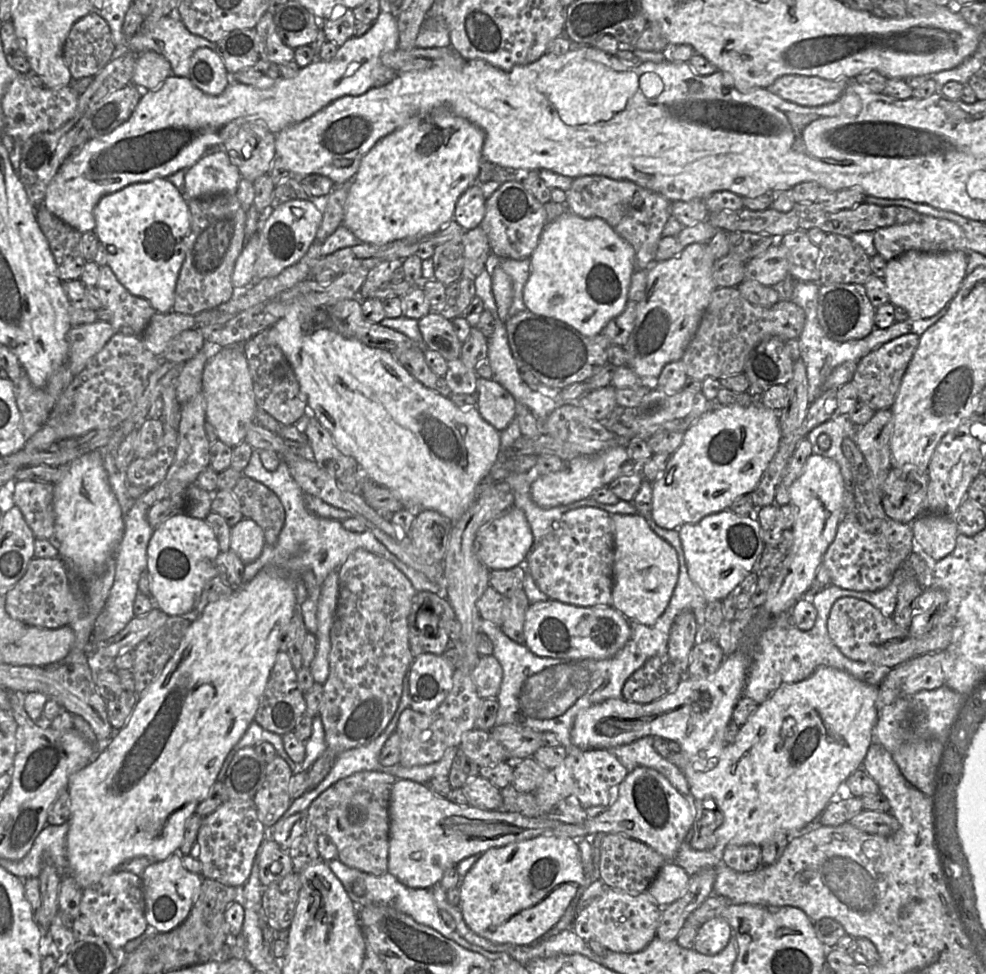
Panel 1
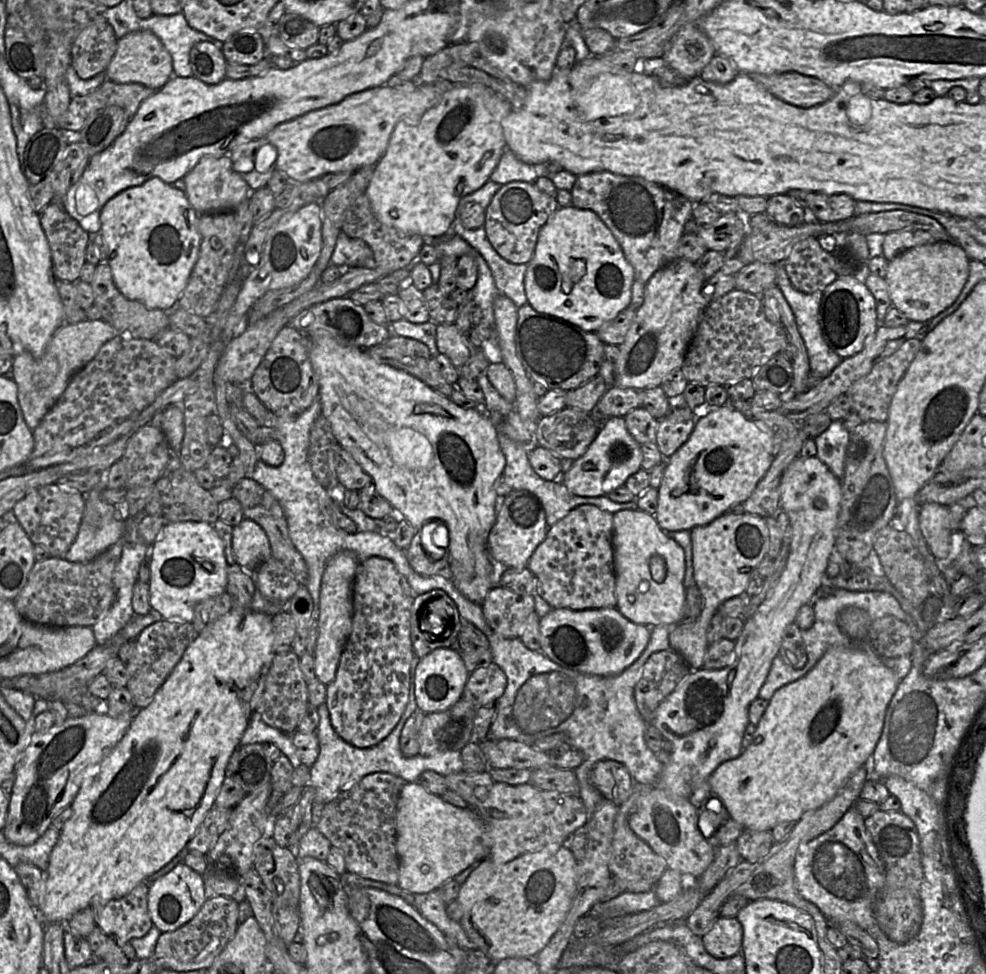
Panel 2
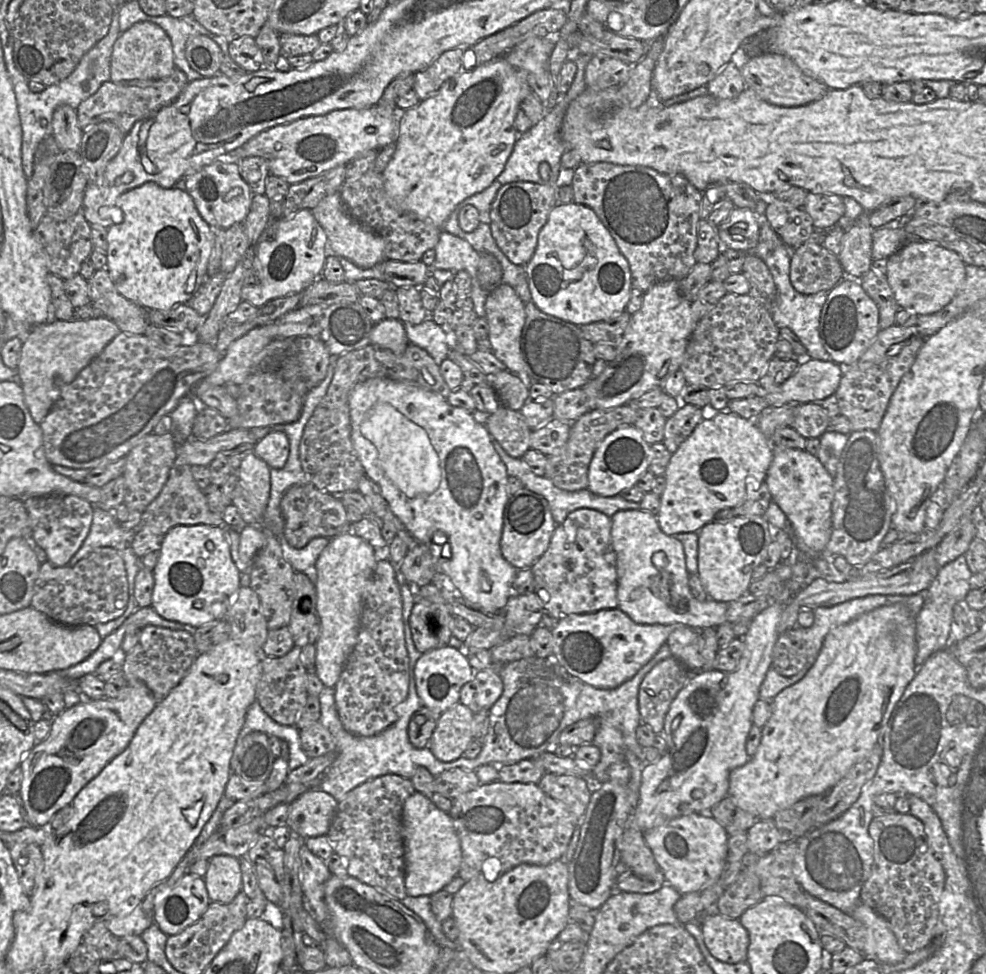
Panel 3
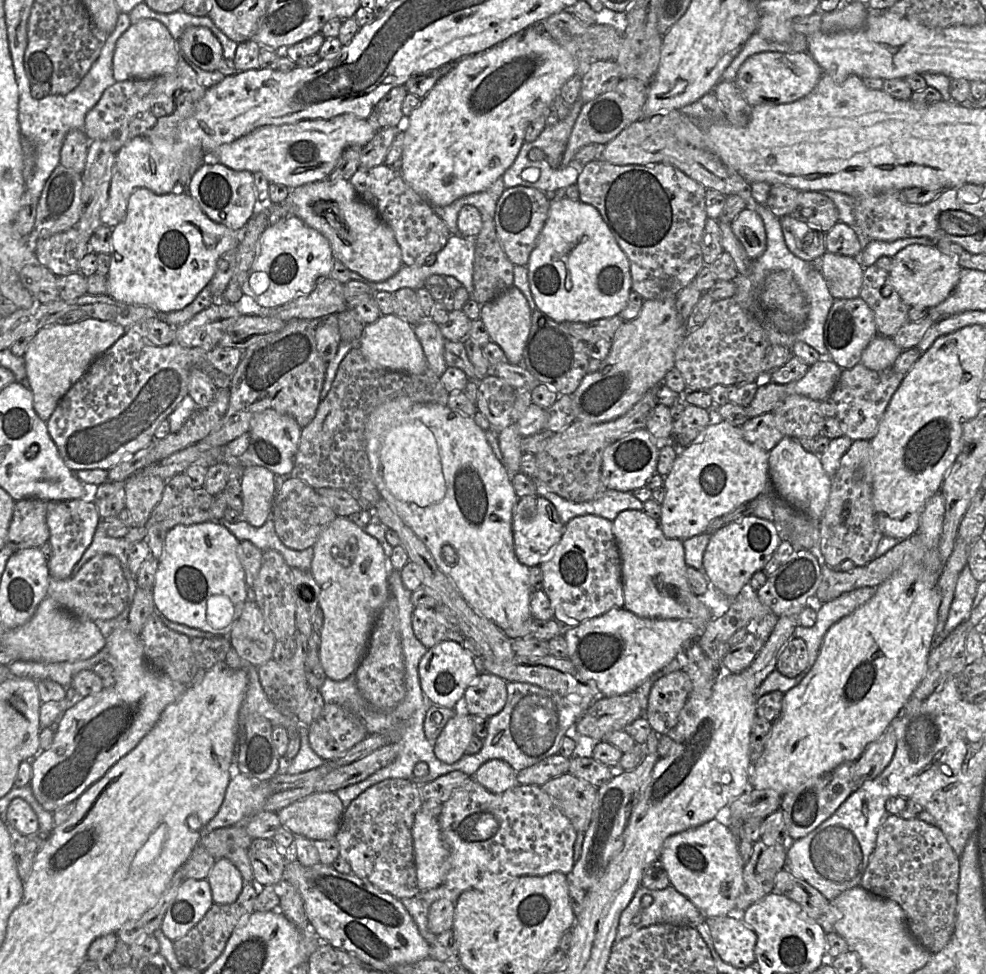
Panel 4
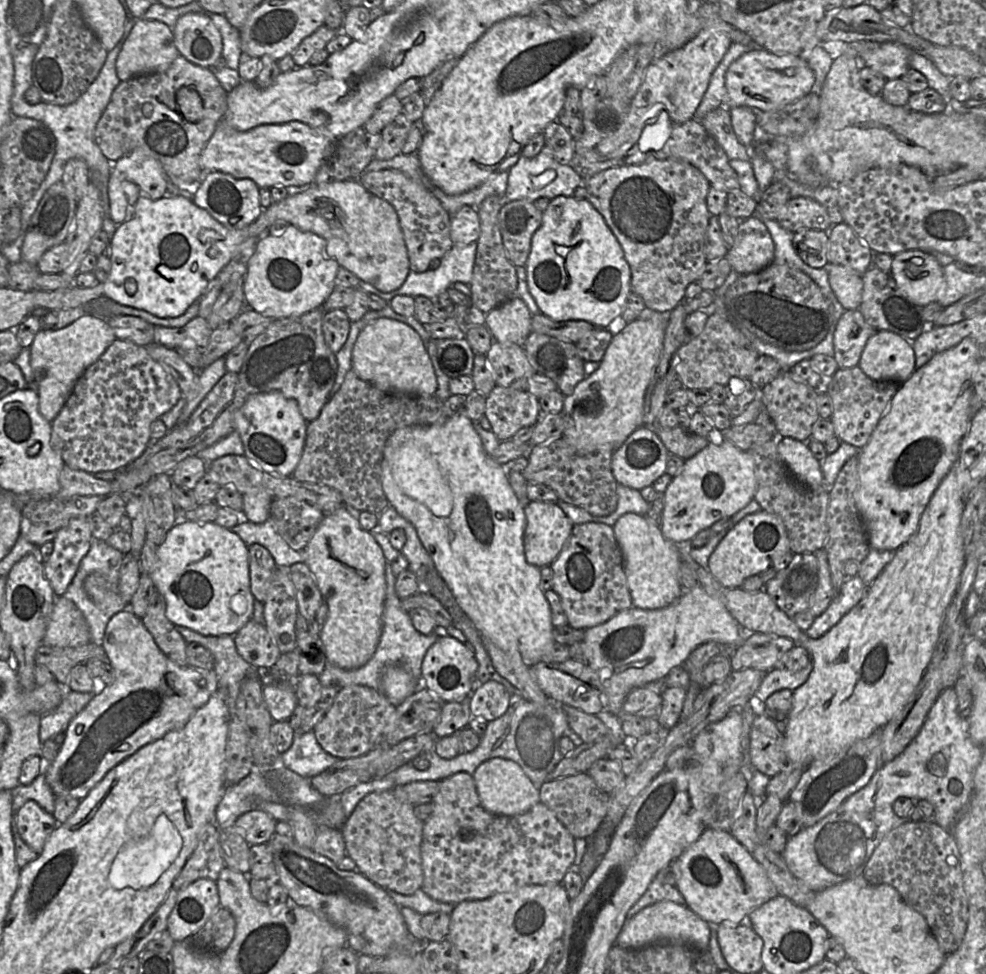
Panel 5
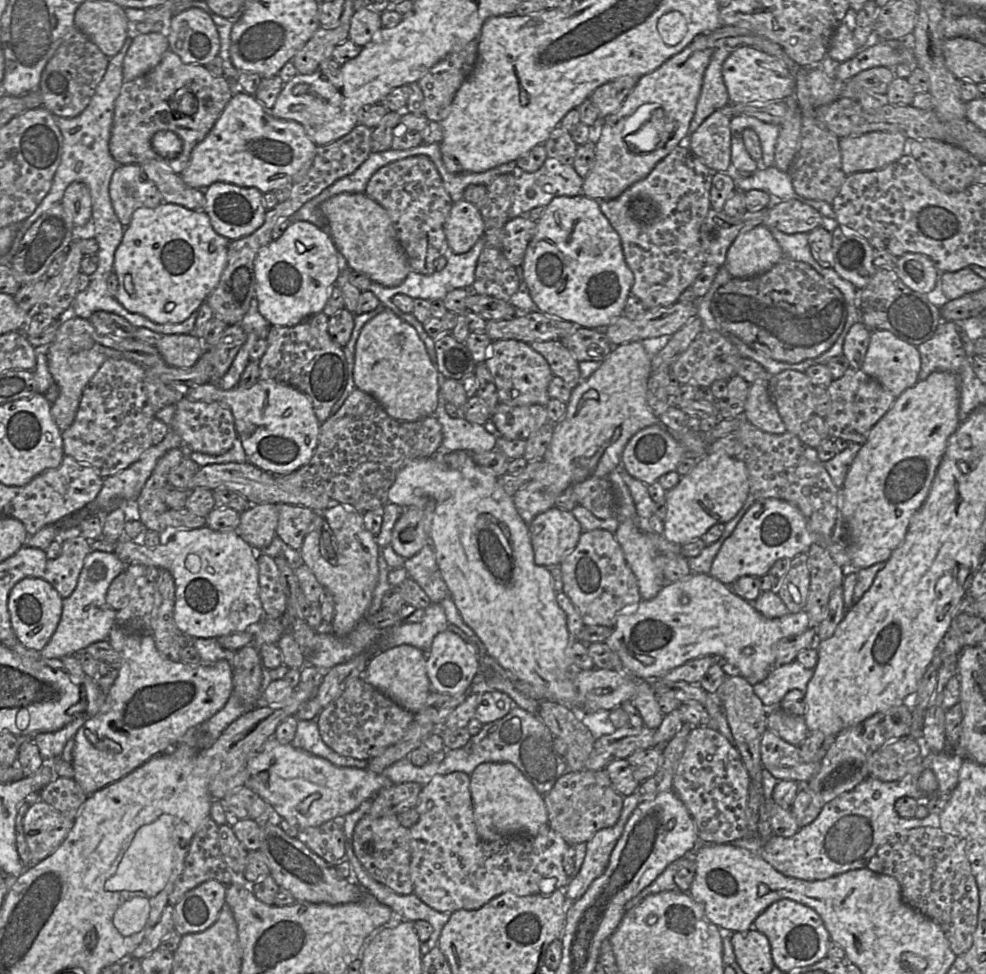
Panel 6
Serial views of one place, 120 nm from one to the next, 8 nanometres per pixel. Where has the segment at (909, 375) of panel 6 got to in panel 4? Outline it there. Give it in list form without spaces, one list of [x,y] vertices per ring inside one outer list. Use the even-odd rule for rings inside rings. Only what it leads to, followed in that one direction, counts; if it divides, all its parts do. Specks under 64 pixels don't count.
[[[878,334],[862,352],[859,363],[870,370],[882,371],[892,366],[902,351],[891,337]]]

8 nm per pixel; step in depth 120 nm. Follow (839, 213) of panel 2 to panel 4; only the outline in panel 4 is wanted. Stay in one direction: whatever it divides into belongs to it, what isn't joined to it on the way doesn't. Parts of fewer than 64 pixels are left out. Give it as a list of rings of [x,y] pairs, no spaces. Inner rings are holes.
[[[800,191],[796,206],[790,215],[819,227],[825,233],[839,222],[838,210],[833,201],[818,191]]]

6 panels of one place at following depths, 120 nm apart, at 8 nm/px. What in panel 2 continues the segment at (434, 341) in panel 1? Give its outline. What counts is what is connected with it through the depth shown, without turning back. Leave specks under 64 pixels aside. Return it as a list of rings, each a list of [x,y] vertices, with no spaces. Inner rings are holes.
[[[439,324],[436,328],[436,345],[440,354],[447,356],[451,363],[462,367],[479,349],[472,344],[467,334],[453,324]]]

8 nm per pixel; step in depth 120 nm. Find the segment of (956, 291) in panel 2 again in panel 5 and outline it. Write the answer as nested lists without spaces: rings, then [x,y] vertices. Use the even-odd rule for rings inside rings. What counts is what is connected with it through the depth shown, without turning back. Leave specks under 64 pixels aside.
[[[908,250],[893,256],[890,275],[898,289],[922,307],[938,302],[944,296],[943,265],[931,253]]]

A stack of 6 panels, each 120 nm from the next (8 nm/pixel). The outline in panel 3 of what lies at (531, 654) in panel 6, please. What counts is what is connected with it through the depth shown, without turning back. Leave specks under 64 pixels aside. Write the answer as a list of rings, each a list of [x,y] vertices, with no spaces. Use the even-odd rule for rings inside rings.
[[[382,377],[369,378],[357,383],[349,394],[349,410],[353,447],[365,469],[365,475],[380,486],[382,494],[389,503],[392,512],[402,521],[418,543],[432,544],[433,536],[436,532],[444,533],[448,538],[451,556],[444,558],[442,549],[440,550],[438,573],[445,574],[456,588],[456,591],[461,593],[465,599],[480,605],[491,613],[499,613],[514,594],[513,581],[517,569],[503,557],[501,552],[500,540],[504,524],[504,510],[511,496],[507,491],[509,475],[505,464],[491,442],[491,434],[486,425],[478,423],[473,417],[473,412],[468,412],[461,407],[452,406],[447,399],[436,392]]]

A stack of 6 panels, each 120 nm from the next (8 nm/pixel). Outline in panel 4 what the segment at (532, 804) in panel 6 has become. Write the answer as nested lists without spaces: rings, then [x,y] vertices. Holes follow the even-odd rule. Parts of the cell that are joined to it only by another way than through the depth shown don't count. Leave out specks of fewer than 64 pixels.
[[[491,759],[482,764],[473,777],[488,791],[498,794],[519,785],[516,774],[507,762]]]

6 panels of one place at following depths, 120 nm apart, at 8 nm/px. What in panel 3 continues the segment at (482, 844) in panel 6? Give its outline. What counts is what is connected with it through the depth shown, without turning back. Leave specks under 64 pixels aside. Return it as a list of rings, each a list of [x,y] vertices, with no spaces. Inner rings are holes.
[[[498,780],[481,784],[452,799],[452,808],[448,813],[458,833],[462,850],[458,876],[466,882],[483,873],[483,864],[490,858],[499,860],[500,876],[520,864],[545,866],[559,860],[566,852],[576,828],[576,820],[567,806],[547,795],[538,784],[503,783]]]

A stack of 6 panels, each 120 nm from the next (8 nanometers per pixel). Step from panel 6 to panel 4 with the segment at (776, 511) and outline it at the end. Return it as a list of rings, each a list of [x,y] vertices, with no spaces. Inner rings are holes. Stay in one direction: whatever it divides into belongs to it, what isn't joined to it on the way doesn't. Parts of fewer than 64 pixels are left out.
[[[754,515],[725,524],[710,535],[703,556],[703,572],[719,592],[728,598],[735,598],[753,574],[763,570],[781,541],[774,522]]]

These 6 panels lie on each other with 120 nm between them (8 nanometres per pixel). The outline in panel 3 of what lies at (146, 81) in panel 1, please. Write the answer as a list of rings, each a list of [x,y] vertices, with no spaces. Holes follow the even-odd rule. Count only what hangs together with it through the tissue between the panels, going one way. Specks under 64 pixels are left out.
[[[137,22],[127,31],[121,32],[114,43],[110,79],[112,82],[158,80],[169,77],[175,67],[173,47],[167,33],[155,23]]]

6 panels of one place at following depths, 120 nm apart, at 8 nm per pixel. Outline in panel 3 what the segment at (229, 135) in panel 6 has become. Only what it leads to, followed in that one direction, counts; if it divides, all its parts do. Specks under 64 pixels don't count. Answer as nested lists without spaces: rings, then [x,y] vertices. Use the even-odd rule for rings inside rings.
[[[376,105],[367,109],[334,110],[326,115],[311,116],[267,129],[229,155],[237,161],[247,157],[263,158],[271,175],[285,179],[290,185],[296,184],[338,165],[345,165],[364,151],[396,143],[404,111],[396,106],[391,117],[384,117]]]

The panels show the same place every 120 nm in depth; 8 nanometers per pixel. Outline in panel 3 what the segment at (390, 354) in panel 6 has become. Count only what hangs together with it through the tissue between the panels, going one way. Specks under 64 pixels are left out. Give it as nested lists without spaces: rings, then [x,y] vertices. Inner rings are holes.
[[[385,317],[375,323],[370,331],[370,344],[389,349],[396,354],[405,351],[410,341],[400,319]]]

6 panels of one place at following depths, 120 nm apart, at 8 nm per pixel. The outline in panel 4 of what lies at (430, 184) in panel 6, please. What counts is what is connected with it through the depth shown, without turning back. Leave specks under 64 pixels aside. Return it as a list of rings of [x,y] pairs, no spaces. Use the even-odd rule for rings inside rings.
[[[382,164],[372,168],[361,168],[349,179],[358,196],[373,206],[380,218],[393,230],[401,249],[403,265],[419,267],[424,265],[430,254],[442,250],[451,233],[445,222],[434,212],[403,179],[395,167]]]

